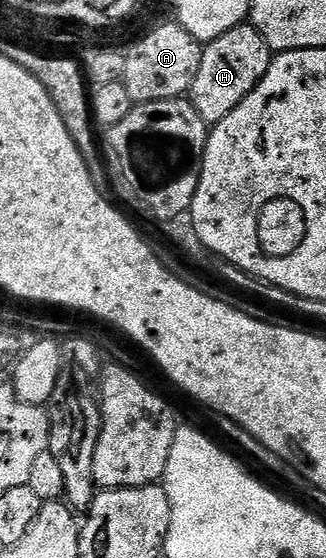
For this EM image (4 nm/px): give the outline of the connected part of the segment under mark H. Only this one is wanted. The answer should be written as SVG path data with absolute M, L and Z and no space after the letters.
M241 25L230 29L230 33L222 33L222 37L207 44L203 52L204 56L198 65L198 77L194 77L192 82L190 102L204 123L215 125L230 117L237 105L259 85L262 77L266 77L274 52L251 25Z

